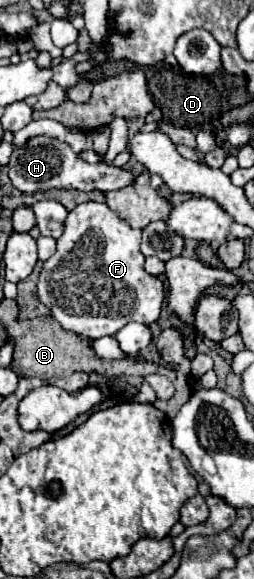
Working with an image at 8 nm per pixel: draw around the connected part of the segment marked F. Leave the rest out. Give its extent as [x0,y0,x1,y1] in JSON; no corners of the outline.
[38,202,166,338]

